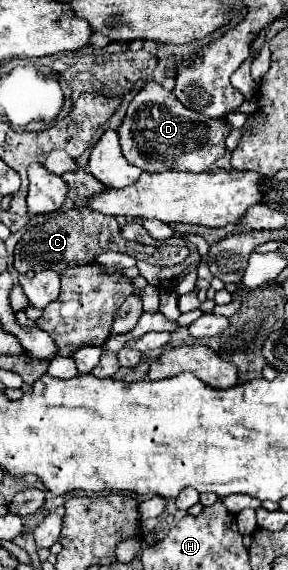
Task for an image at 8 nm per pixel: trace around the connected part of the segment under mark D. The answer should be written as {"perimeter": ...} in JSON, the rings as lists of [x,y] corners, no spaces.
{"perimeter":[[[146,81],[130,101],[124,121],[118,127],[122,153],[128,163],[142,171],[206,171],[226,153],[226,137],[232,125],[226,117],[212,119],[184,107],[176,95],[156,81]]]}

